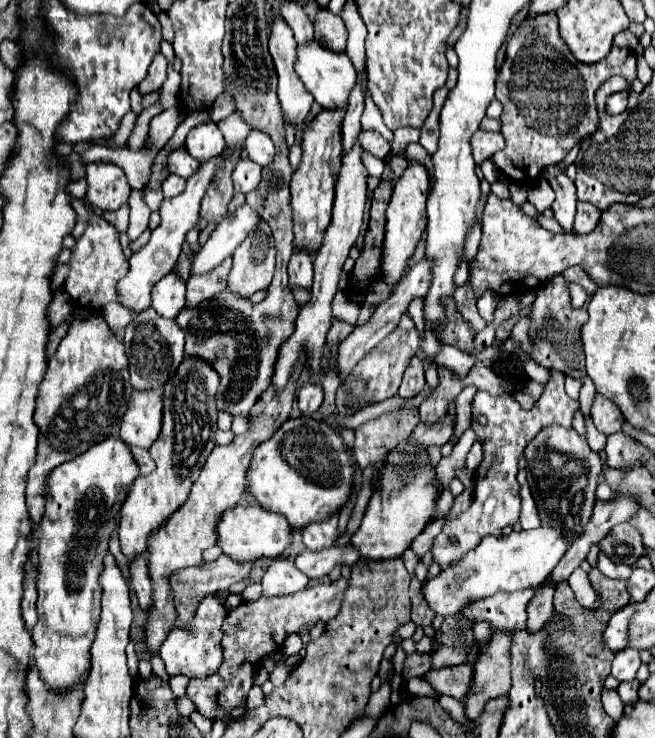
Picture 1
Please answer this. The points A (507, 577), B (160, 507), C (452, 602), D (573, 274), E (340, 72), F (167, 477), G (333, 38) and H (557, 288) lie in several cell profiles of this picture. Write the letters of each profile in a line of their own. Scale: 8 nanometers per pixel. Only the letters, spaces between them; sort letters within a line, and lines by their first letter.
A C
B F
D
E
G
H

